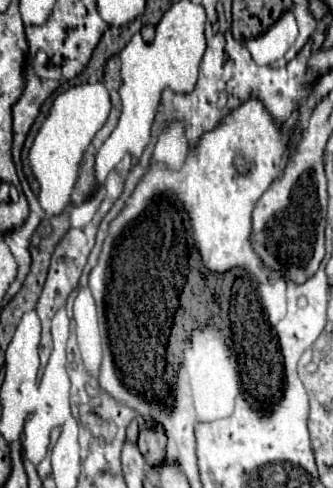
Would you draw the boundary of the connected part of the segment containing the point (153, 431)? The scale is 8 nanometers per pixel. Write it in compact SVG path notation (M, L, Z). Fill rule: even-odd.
M152 423L148 429L142 429L138 437L138 447L150 465L160 463L164 459L164 449L166 449L166 435L162 425Z

